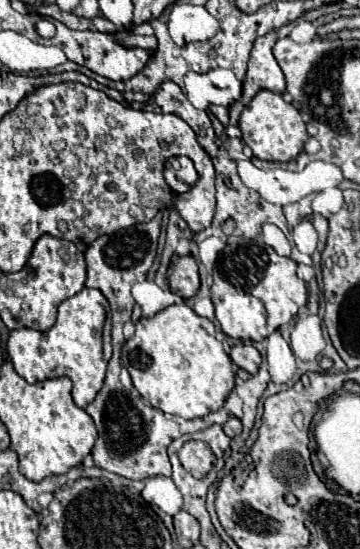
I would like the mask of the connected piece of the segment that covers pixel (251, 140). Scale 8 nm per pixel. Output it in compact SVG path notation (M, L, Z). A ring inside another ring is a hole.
M260 90L252 98L252 102L244 108L238 128L242 130L242 140L246 142L246 146L252 148L254 156L258 160L266 160L266 162L296 160L308 140L306 124L300 118L300 112L292 104L286 104L280 94L274 94L268 90Z

